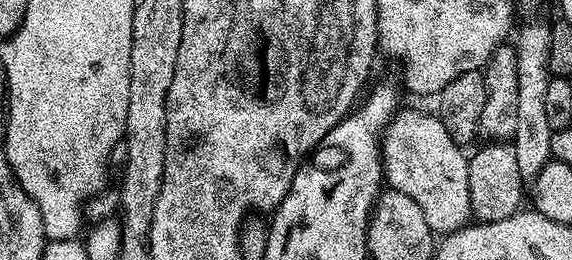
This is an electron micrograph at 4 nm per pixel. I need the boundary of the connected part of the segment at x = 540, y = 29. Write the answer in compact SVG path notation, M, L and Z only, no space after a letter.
M542 21L526 25L518 33L516 40L516 71L518 72L518 118L516 131L512 138L516 163L524 179L533 179L551 160L552 130L548 127L548 115L544 111L544 94L548 92L548 83L552 76L550 68L551 26Z

